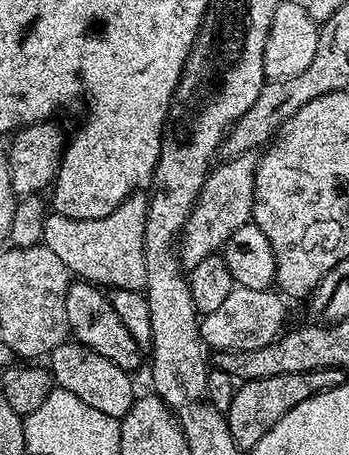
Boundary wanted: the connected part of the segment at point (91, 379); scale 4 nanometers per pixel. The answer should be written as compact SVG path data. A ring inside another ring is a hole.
M67 342L56 346L48 357L50 375L57 387L68 390L68 394L76 394L80 402L88 402L88 406L100 410L100 414L119 418L129 413L136 399L131 373L125 372L119 364L104 358L104 354L96 354L77 342Z

